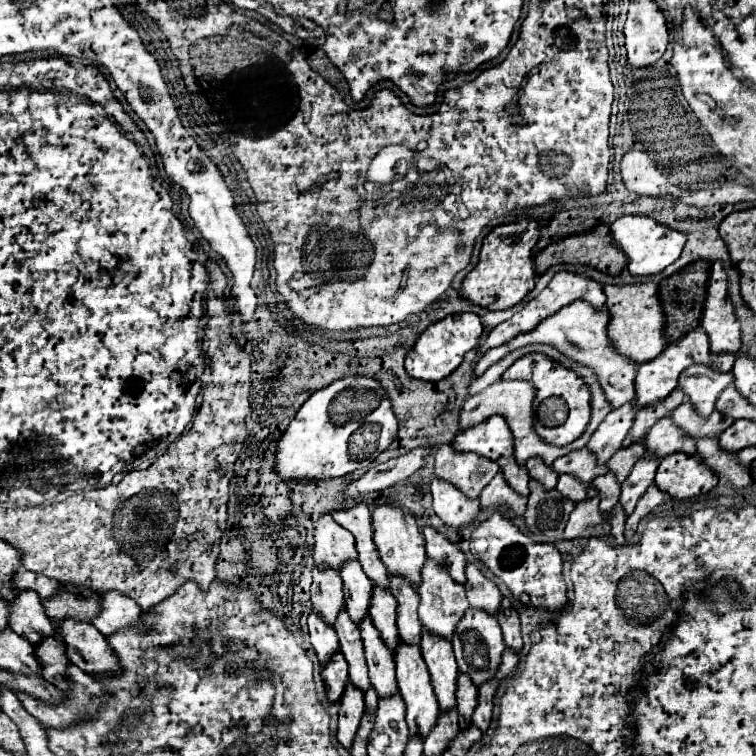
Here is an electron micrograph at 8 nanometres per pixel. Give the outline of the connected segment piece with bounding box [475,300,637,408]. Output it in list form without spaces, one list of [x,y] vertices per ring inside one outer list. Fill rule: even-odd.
[[[573,302],[565,308],[561,308],[559,312],[555,312],[553,316],[545,318],[533,332],[527,332],[527,334],[521,334],[513,340],[509,340],[507,344],[503,346],[497,346],[497,348],[491,348],[477,364],[475,364],[475,376],[481,376],[491,364],[499,362],[503,356],[507,356],[509,352],[517,350],[517,348],[523,348],[527,344],[551,344],[555,346],[561,354],[565,354],[567,358],[571,358],[573,362],[579,362],[587,368],[591,368],[597,376],[597,382],[599,386],[603,388],[605,392],[605,398],[609,400],[611,408],[619,408],[631,400],[635,400],[635,388],[633,388],[633,380],[635,380],[635,372],[637,372],[637,364],[633,364],[631,360],[623,358],[621,354],[617,354],[613,348],[611,348],[611,342],[609,338],[605,336],[605,326],[607,326],[607,312],[605,310],[595,310],[591,308],[589,304],[585,302]]]

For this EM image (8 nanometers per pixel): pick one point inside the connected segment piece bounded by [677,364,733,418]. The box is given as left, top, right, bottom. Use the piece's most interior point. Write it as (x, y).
(701, 384)

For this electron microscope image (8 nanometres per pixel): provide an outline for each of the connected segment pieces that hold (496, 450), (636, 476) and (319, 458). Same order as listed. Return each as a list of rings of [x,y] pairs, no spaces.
[[[491,416],[483,424],[461,430],[451,446],[455,452],[473,452],[495,460],[501,466],[507,484],[521,496],[529,494],[529,476],[525,472],[525,466],[519,466],[515,462],[513,436],[505,418]]]
[[[643,456],[643,458],[633,466],[631,474],[627,476],[627,480],[621,484],[619,504],[623,506],[625,516],[629,516],[629,514],[635,510],[637,500],[645,494],[645,490],[649,488],[649,484],[653,484],[657,466],[659,466],[657,460],[649,460],[649,456]]]
[[[351,376],[341,378],[329,384],[323,390],[311,394],[305,404],[299,408],[295,418],[291,420],[285,434],[275,442],[275,468],[273,472],[281,480],[327,480],[351,474],[357,468],[369,466],[397,436],[397,418],[391,410],[391,402],[387,400],[387,392],[373,378]]]

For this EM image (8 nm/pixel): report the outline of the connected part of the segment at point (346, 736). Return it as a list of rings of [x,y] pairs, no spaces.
[[[347,684],[345,694],[341,696],[339,702],[339,730],[337,730],[337,740],[345,750],[351,750],[353,738],[357,734],[361,716],[365,712],[365,704],[363,704],[363,692],[357,692],[357,688],[353,688],[353,684]]]

